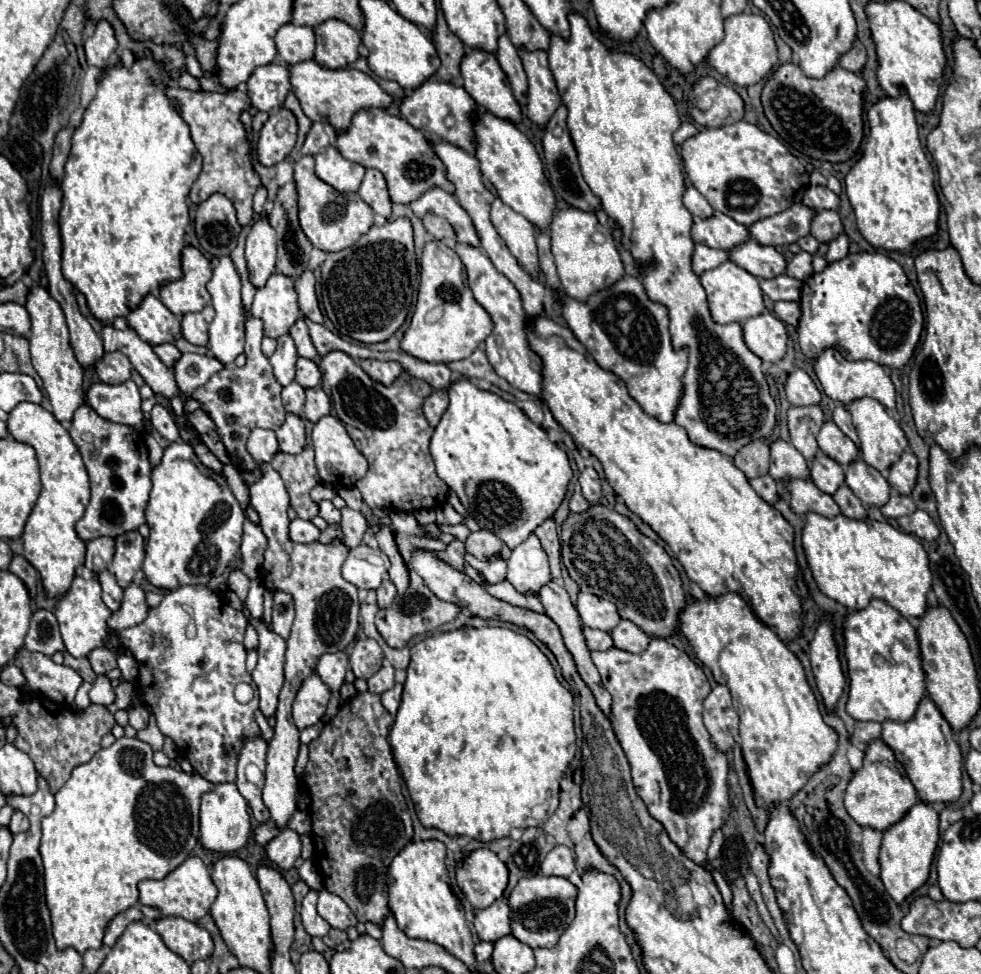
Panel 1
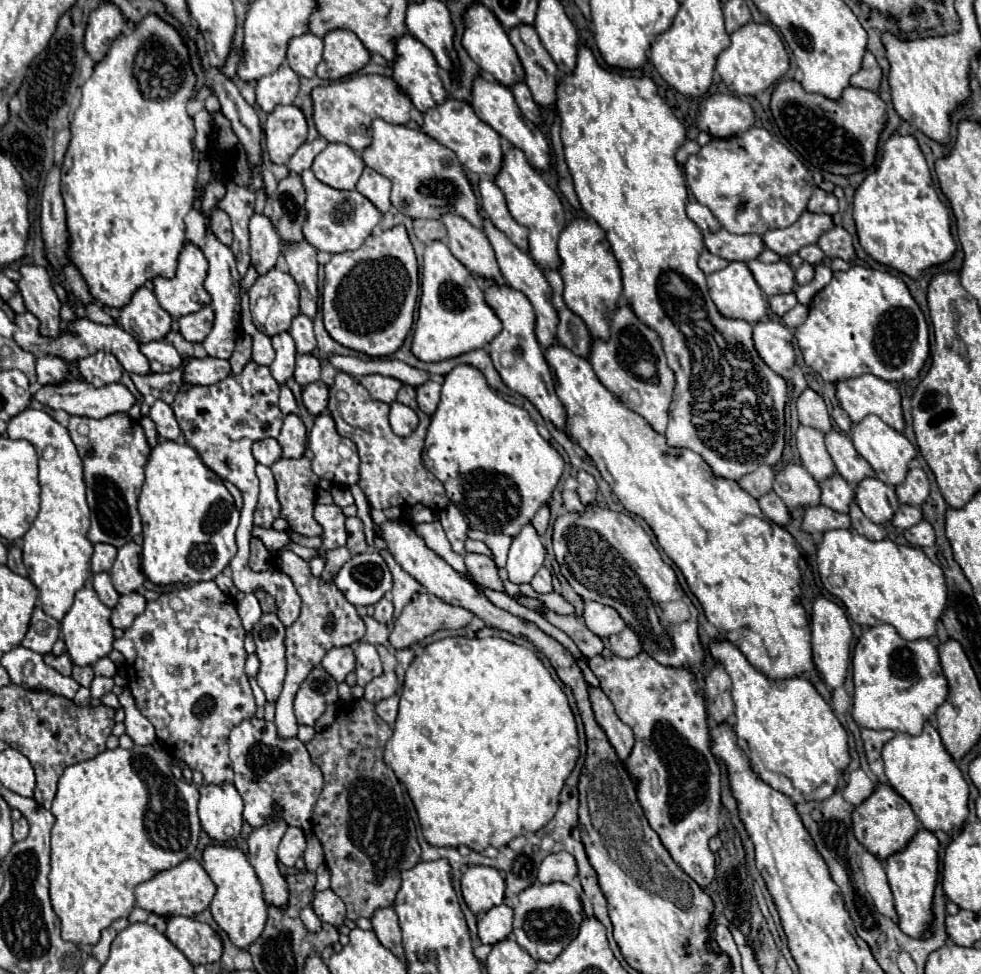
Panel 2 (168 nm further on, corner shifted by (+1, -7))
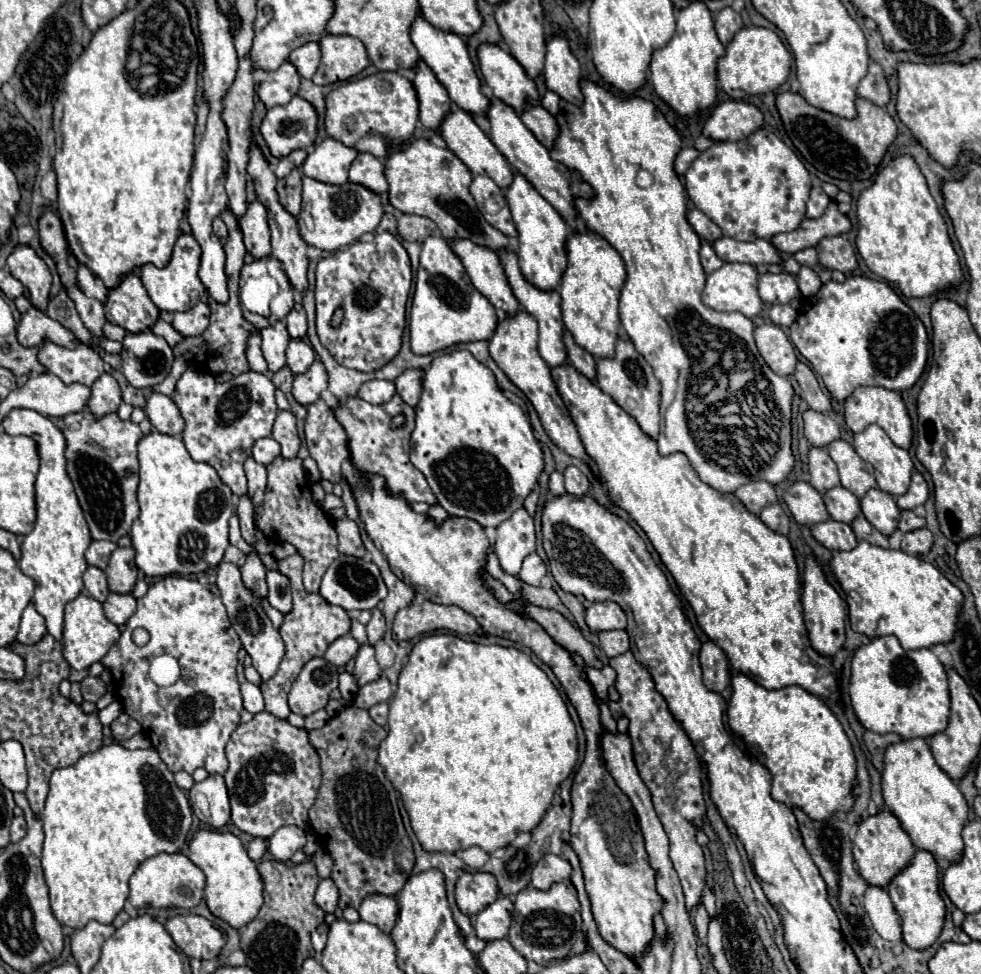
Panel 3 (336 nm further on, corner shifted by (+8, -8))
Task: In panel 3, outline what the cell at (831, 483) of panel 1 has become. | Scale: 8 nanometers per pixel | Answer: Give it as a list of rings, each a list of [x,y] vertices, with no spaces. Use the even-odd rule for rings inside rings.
[[[836,486],[824,494],[826,508],[832,516],[832,520],[852,524],[852,520],[860,514],[860,500],[846,488]]]

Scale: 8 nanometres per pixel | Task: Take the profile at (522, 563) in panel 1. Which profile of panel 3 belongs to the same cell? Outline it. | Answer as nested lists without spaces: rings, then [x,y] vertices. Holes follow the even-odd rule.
[[[520,508],[496,528],[494,552],[502,564],[502,570],[514,576],[520,572],[522,560],[534,550],[534,522],[532,516]]]

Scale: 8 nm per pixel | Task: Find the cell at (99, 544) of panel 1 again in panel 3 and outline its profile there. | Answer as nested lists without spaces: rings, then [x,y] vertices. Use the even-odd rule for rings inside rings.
[[[94,540],[86,550],[86,562],[90,566],[96,566],[100,570],[106,570],[106,564],[110,560],[110,554],[116,550],[114,542],[108,540]]]

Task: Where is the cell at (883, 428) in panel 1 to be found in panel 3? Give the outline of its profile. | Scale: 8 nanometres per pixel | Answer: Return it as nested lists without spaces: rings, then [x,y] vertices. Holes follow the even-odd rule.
[[[872,424],[864,432],[854,436],[854,450],[876,470],[878,488],[896,496],[902,496],[908,490],[910,476],[914,470],[912,458],[906,450],[898,448],[888,434]]]

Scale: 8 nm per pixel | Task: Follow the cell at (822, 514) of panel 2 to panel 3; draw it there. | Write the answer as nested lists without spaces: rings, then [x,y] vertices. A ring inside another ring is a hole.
[[[826,520],[812,526],[812,534],[828,550],[852,550],[858,544],[852,528],[836,520]]]

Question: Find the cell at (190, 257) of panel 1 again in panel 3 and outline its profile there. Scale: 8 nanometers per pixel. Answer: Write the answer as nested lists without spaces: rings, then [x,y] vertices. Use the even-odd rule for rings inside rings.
[[[180,234],[170,262],[164,268],[156,268],[154,264],[142,266],[142,284],[152,298],[152,302],[166,312],[186,312],[194,308],[206,294],[204,284],[198,278],[198,266],[200,266],[200,246],[196,244],[196,238],[192,234]]]

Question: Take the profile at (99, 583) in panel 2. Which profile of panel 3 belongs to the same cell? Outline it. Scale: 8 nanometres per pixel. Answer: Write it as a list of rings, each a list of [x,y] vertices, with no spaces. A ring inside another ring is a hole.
[[[88,566],[88,570],[84,572],[84,588],[98,602],[104,602],[106,596],[110,594],[108,582],[106,582],[106,574],[96,566]]]

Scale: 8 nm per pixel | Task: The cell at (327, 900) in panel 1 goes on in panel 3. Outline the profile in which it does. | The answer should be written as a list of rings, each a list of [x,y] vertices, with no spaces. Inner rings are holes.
[[[326,878],[320,882],[318,890],[316,890],[316,904],[324,910],[324,912],[334,912],[338,906],[338,888],[334,884],[332,878]]]

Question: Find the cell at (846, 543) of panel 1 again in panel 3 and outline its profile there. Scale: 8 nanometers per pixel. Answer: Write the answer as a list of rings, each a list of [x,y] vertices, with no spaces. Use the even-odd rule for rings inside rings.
[[[858,542],[850,552],[834,552],[832,572],[846,594],[854,632],[868,638],[896,636],[904,650],[948,644],[956,634],[964,594],[924,558]]]

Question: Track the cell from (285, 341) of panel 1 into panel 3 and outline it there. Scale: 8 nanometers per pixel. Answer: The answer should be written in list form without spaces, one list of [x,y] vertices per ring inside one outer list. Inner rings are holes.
[[[276,322],[268,328],[260,330],[260,338],[262,338],[262,354],[268,362],[268,368],[272,372],[280,370],[286,364],[286,346],[290,342],[290,336],[286,332],[286,324],[284,322]]]

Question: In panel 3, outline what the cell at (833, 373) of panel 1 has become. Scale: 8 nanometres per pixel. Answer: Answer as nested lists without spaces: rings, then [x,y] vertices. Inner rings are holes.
[[[860,386],[854,390],[854,394],[844,402],[844,418],[846,424],[852,428],[852,432],[862,432],[866,430],[870,424],[878,424],[880,428],[886,430],[886,434],[890,436],[890,440],[908,450],[912,446],[912,420],[908,416],[908,410],[902,402],[902,396],[894,390],[882,388],[882,386]]]

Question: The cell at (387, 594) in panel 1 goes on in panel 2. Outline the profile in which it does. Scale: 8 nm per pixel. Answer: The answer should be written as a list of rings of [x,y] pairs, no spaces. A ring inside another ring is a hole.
[[[383,597],[377,605],[375,605],[375,615],[373,615],[379,623],[385,623],[385,625],[389,625],[391,623],[391,619],[393,619],[393,603],[387,599],[387,597]]]

